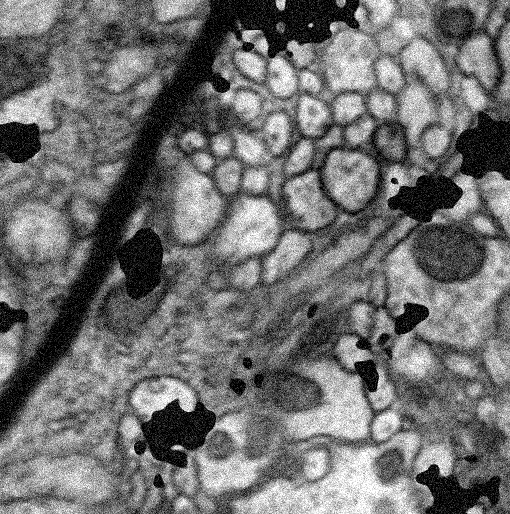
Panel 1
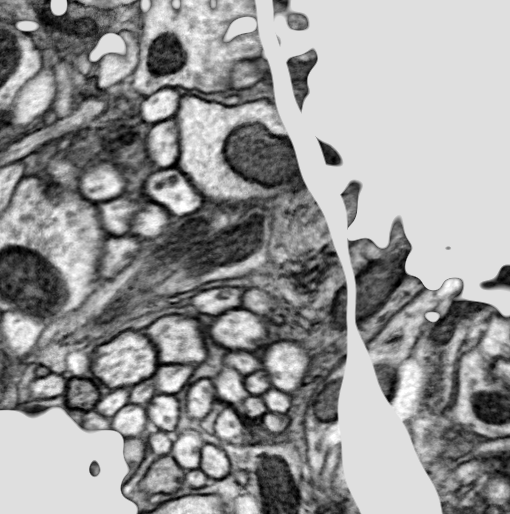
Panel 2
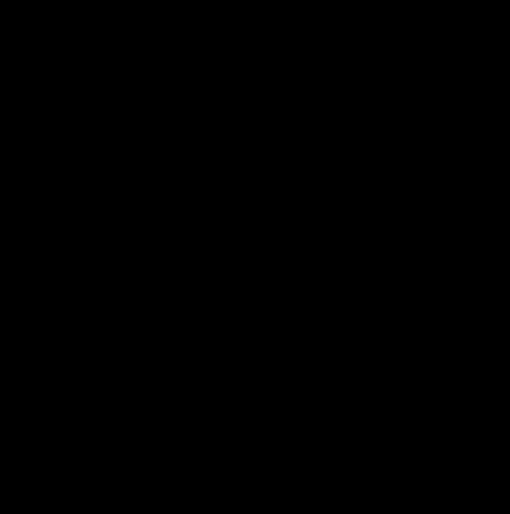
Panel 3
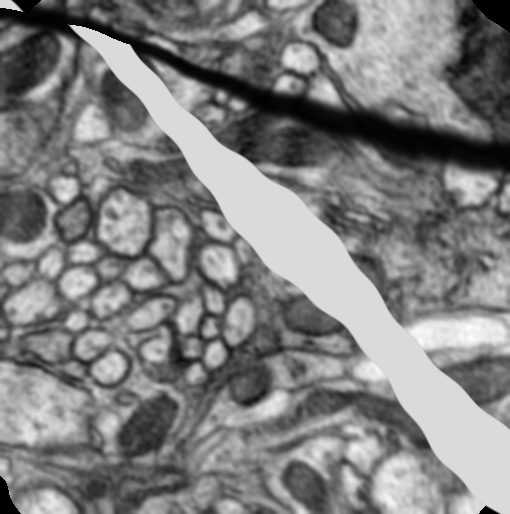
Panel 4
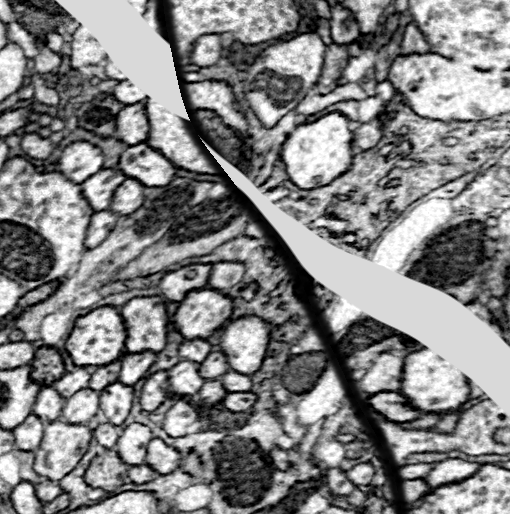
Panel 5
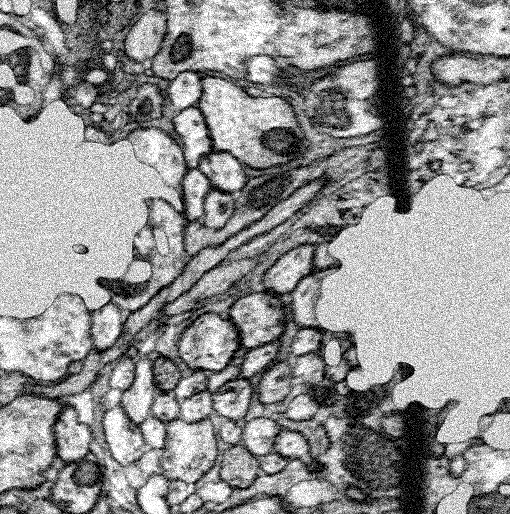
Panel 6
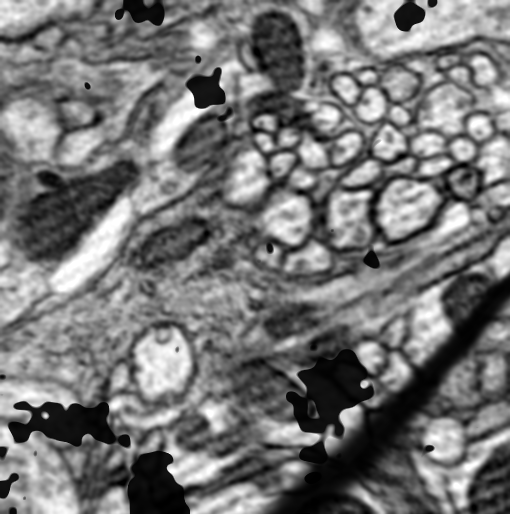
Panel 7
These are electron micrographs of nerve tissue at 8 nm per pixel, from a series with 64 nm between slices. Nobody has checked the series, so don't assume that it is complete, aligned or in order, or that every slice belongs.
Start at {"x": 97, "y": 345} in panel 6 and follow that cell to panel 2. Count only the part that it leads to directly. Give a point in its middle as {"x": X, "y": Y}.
{"x": 19, "y": 331}

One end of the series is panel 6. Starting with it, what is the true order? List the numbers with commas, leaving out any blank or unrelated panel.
6, 1, 7, 5, 2, 4

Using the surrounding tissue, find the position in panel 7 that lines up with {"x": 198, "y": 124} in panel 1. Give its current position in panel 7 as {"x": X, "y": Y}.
{"x": 275, "y": 112}

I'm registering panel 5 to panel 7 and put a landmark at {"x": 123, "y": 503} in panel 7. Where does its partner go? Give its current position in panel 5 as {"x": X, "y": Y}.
{"x": 360, "y": 16}

